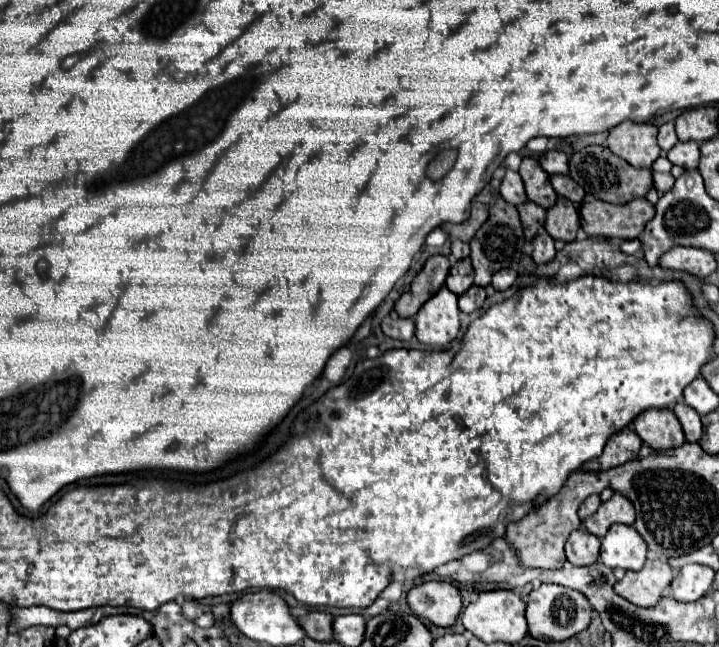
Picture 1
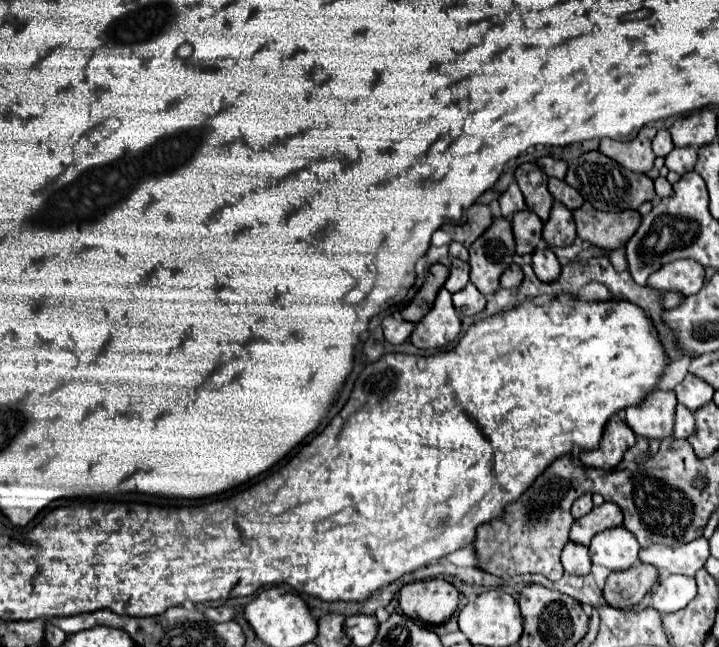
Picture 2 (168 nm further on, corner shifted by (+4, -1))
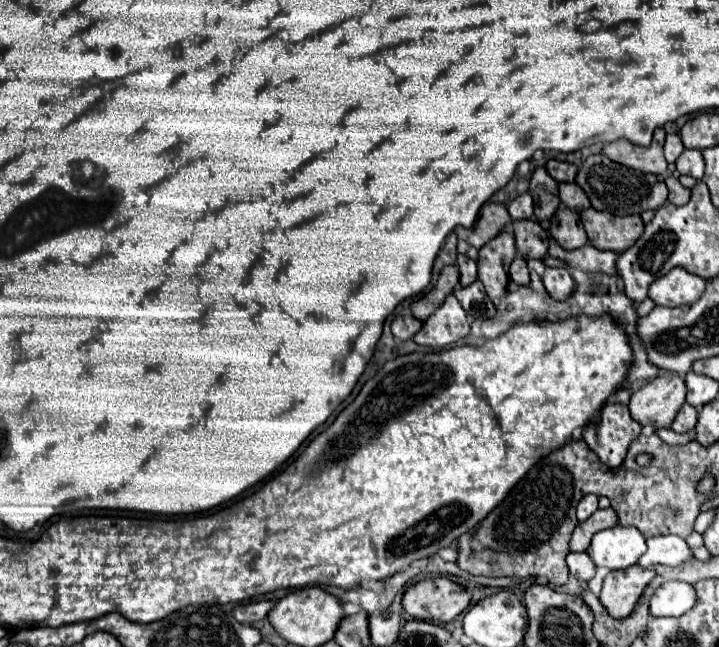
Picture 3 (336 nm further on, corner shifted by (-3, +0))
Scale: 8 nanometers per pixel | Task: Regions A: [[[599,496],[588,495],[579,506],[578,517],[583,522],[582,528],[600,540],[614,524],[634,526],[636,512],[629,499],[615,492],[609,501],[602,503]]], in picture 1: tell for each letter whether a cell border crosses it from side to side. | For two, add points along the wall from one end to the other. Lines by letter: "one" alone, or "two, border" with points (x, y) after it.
A: two, border (601, 502), (597, 510), (582, 520)

